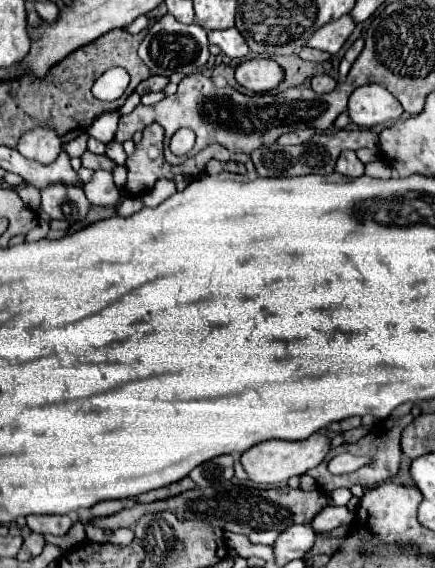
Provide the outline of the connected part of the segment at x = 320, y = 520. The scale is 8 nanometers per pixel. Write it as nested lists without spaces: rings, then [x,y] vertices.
[[[324,506],[312,520],[314,532],[332,532],[338,526],[350,526],[354,520],[354,514],[346,506]]]

